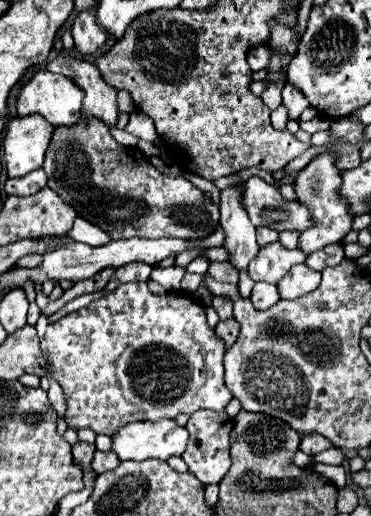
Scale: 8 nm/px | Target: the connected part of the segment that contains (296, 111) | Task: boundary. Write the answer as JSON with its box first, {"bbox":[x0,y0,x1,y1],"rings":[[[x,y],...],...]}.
{"bbox":[282,84,310,120],"rings":[[[286,84],[284,92],[282,92],[282,98],[284,98],[284,106],[288,108],[288,118],[290,120],[300,120],[300,114],[310,106],[308,100],[302,96],[302,92],[290,88],[290,84]]]}

